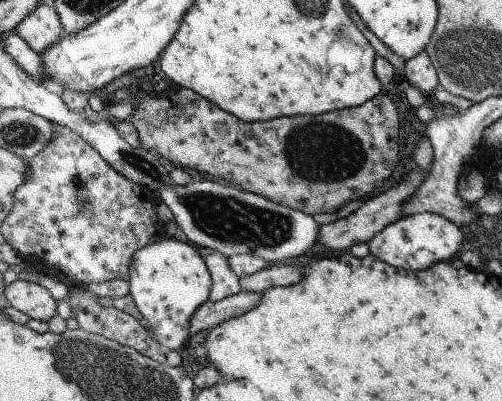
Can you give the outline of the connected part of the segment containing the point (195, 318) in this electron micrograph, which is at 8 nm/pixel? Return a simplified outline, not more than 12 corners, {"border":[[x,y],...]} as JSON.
{"border":[[241,291],[205,301],[191,316],[190,338],[258,305],[263,293]]}

